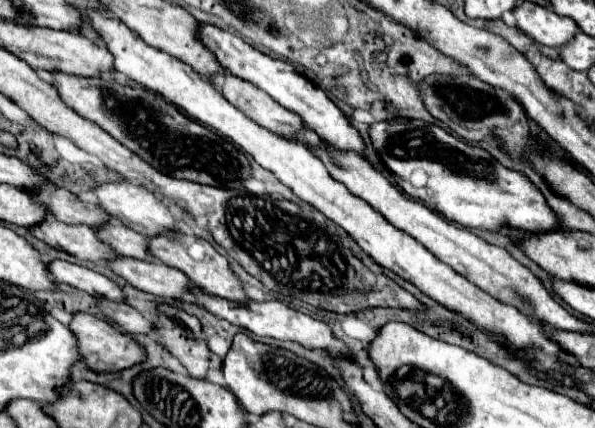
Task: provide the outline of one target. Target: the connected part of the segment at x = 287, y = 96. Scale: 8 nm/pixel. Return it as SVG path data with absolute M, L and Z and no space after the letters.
M205 24L201 28L201 42L219 58L223 68L231 70L231 74L235 74L235 76L259 86L275 102L279 102L283 108L297 112L303 118L303 122L321 136L323 142L327 142L329 146L333 146L339 152L355 152L359 156L365 156L363 154L365 152L365 142L363 142L361 134L357 132L357 128L353 128L349 124L349 118L341 112L341 108L337 108L333 104L333 100L325 94L325 90L315 86L305 76L297 74L295 68L289 62L275 60L275 58L255 50L253 46L249 46L241 38L233 36L231 32L223 32L223 30L219 30L219 28L211 26L211 24Z

